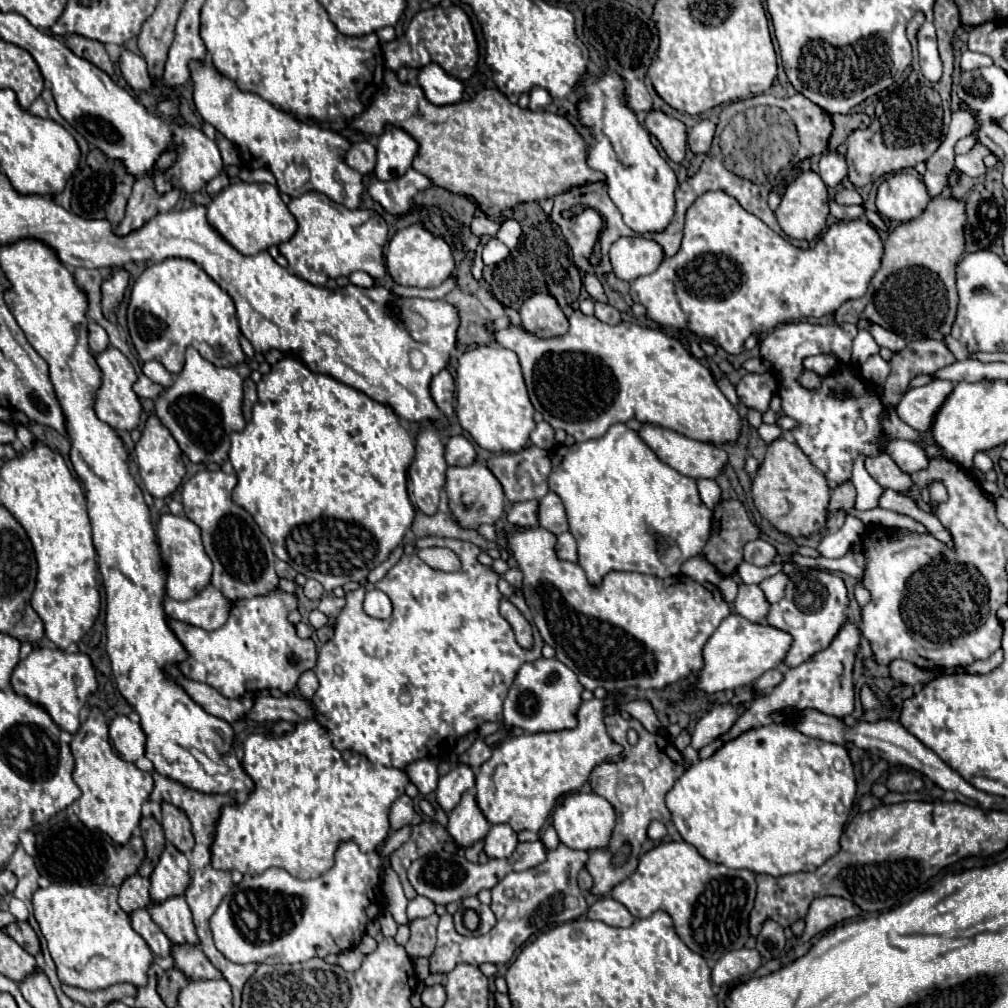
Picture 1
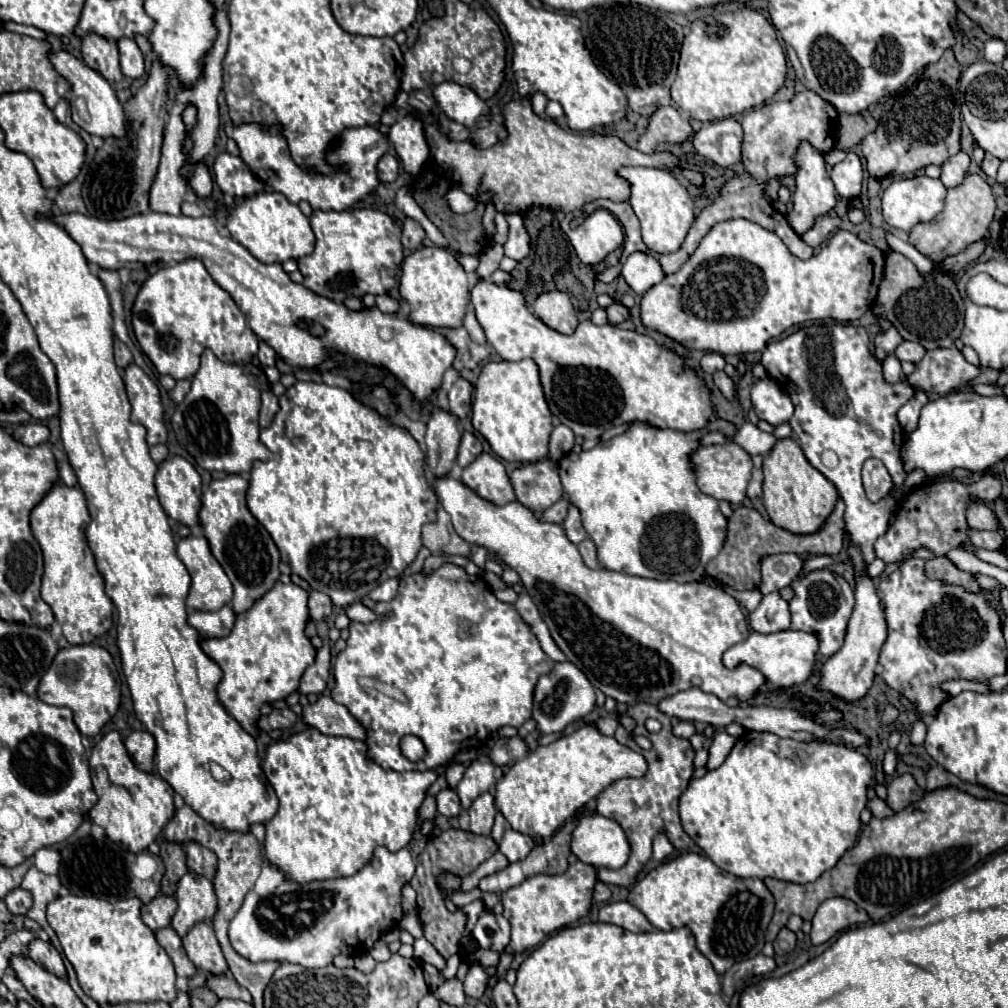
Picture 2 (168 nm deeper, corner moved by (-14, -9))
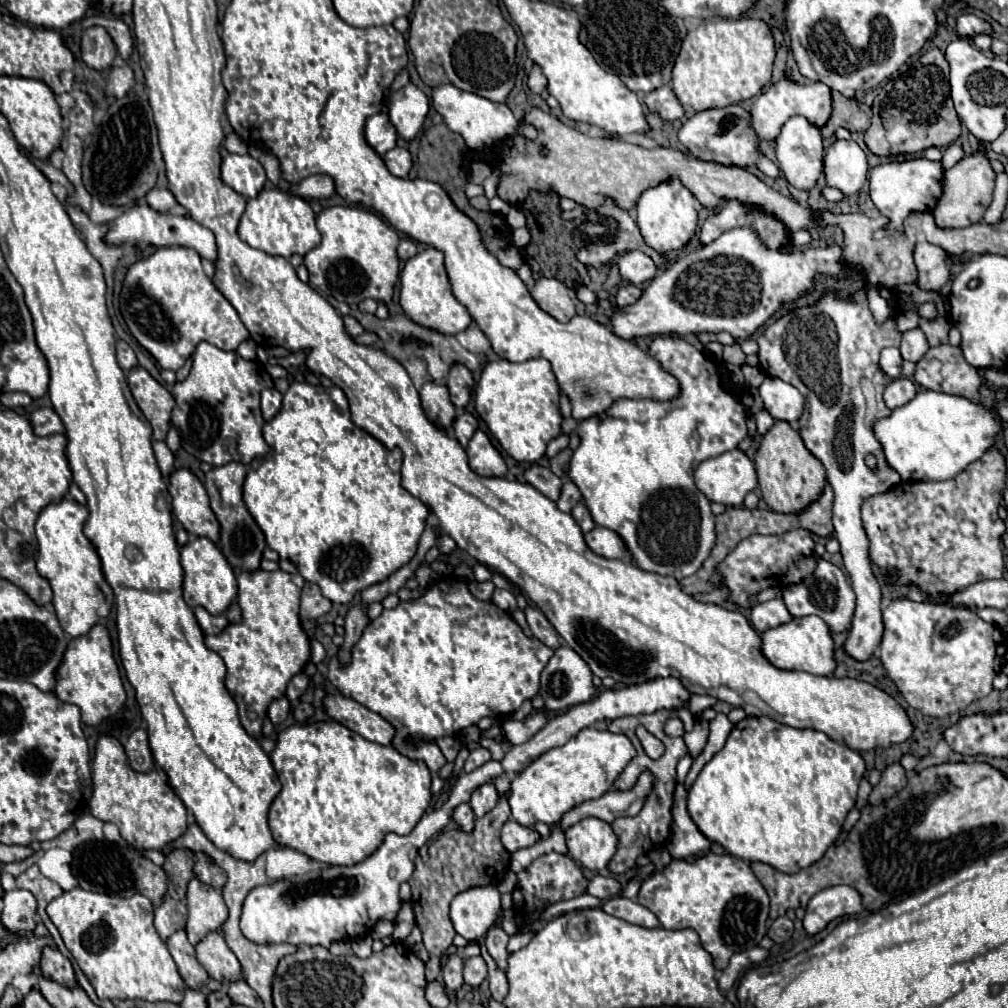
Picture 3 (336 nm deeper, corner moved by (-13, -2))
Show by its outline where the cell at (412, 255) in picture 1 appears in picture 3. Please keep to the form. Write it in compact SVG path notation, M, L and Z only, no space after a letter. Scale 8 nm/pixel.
M427 246L423 252L415 254L413 258L409 258L401 270L401 306L405 310L405 314L415 320L421 326L439 330L443 334L459 334L463 332L469 322L471 316L467 312L467 308L453 296L451 292L451 284L443 266L443 252Z

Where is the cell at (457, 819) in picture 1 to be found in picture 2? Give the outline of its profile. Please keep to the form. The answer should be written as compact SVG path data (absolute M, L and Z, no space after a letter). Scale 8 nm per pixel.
M482 793L476 797L476 801L468 809L470 815L470 831L478 835L490 835L492 825L494 825L494 797L490 793Z

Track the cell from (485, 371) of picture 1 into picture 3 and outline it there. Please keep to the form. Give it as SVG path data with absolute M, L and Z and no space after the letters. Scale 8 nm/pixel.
M543 358L525 362L495 360L483 368L475 390L475 410L493 438L517 462L535 462L545 456L547 444L561 434L559 388L551 366Z

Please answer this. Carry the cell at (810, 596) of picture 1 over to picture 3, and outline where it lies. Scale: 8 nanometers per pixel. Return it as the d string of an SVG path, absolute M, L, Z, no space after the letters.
M819 558L817 566L813 570L813 574L809 574L807 578L803 578L797 584L791 584L787 588L783 588L783 600L787 604L787 610L791 612L791 616L801 618L807 614L815 614L819 618L825 620L825 624L829 626L829 630L835 632L845 632L851 624L851 616L855 612L855 592L849 586L845 574L841 568L837 568L835 564Z

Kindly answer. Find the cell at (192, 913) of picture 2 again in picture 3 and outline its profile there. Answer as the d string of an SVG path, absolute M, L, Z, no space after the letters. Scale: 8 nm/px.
M197 876L191 878L187 886L187 910L189 916L185 932L193 946L207 936L207 932L221 928L223 920L227 920L227 906L221 890L203 884Z

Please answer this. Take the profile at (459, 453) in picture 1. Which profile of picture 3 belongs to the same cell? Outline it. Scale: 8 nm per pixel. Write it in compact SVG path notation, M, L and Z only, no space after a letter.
M465 412L465 414L459 416L459 418L455 418L455 422L453 422L453 434L455 434L457 442L459 442L463 448L467 446L467 442L469 442L471 436L475 434L475 430L477 430L477 420L475 420L469 412Z

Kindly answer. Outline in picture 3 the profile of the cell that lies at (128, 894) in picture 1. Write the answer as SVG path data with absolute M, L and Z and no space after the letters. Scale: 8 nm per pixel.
M165 896L159 906L155 906L155 928L163 940L175 930L181 930L187 922L187 910L185 904L179 900L173 900L171 896Z

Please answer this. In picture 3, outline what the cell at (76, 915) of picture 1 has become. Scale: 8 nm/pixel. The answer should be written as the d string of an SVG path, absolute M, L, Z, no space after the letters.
M73 888L51 900L47 914L101 1000L115 1002L139 998L147 1002L169 1000L179 1004L183 998L187 986L165 942L155 932L153 904L143 894L121 898Z

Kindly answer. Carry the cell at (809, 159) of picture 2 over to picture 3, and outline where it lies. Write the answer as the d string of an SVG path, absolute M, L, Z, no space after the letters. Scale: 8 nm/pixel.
M793 116L781 130L781 134L775 140L775 152L777 152L777 162L789 184L801 190L811 190L817 186L817 180L823 174L823 138L819 128L815 128L807 118L803 116Z

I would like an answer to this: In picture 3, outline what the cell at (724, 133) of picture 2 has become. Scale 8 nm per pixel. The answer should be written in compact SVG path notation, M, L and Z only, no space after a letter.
M731 104L727 108L705 110L705 112L695 114L693 118L685 120L679 130L679 140L699 160L719 162L725 166L757 166L767 176L771 176L775 180L781 178L779 168L757 150L755 132L751 128L751 116L737 104Z

